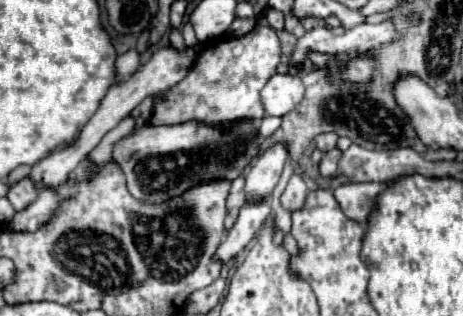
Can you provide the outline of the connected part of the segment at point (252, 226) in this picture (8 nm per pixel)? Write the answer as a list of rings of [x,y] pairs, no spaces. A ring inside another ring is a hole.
[[[246,202],[240,210],[236,224],[232,226],[232,230],[226,234],[224,242],[216,250],[214,260],[226,264],[238,254],[242,254],[250,244],[250,240],[254,238],[254,234],[260,230],[262,222],[268,218],[268,214],[270,214],[270,206],[266,202],[258,202],[258,206],[250,206],[250,202]]]

